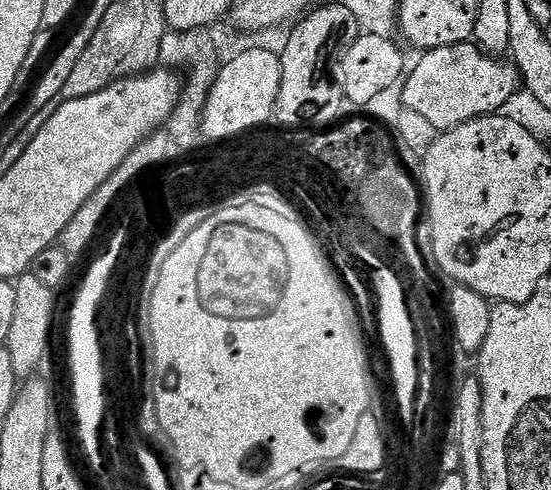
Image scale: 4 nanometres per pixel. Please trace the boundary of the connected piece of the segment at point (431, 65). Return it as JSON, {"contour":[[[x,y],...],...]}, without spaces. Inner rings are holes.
{"contour":[[[474,41],[423,51],[420,56],[402,84],[401,103],[404,108],[421,113],[438,133],[451,131],[470,119],[502,112],[515,90],[521,87],[521,76],[514,62],[487,54]]]}

